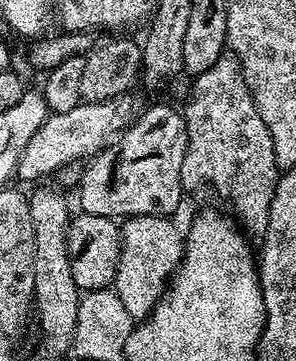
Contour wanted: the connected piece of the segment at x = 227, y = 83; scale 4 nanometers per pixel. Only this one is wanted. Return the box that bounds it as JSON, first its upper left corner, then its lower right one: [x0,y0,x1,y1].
[180,50,280,234]

